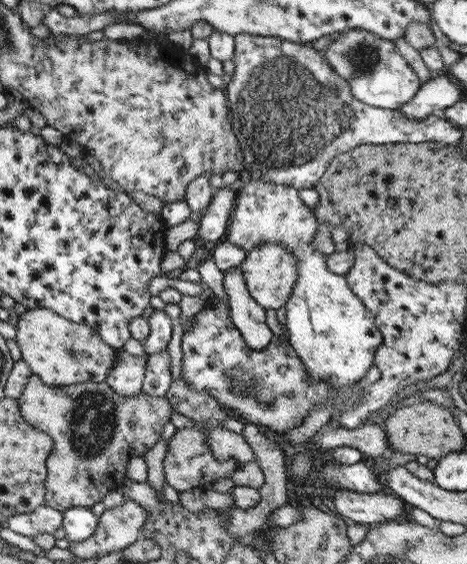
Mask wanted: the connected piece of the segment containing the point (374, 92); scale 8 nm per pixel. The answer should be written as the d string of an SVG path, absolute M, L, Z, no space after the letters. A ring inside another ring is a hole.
M344 29L322 52L327 65L347 83L351 96L368 106L395 110L410 101L420 86L416 72L397 52L395 44L386 38L379 38L368 30Z

